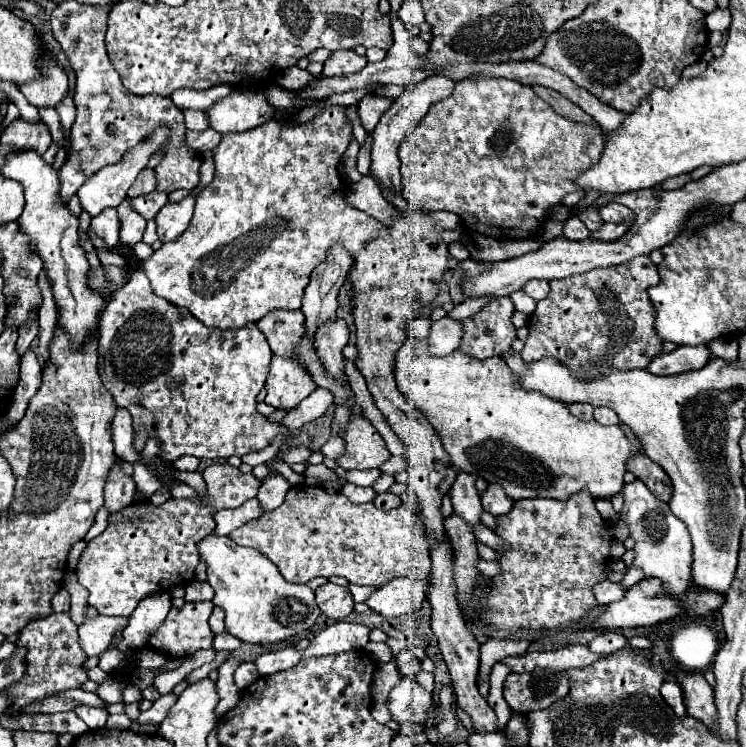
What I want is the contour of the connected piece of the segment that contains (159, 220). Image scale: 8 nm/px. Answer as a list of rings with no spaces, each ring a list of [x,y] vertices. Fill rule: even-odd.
[[[190,194],[180,202],[166,202],[160,208],[154,220],[158,224],[158,236],[162,242],[176,240],[176,236],[180,236],[188,228],[194,212],[194,202],[196,198]]]

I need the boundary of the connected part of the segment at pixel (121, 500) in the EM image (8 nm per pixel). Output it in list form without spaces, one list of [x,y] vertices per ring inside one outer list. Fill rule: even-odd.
[[[120,460],[112,466],[108,482],[106,482],[106,490],[104,490],[104,508],[114,514],[124,510],[128,504],[132,504],[132,494],[134,494],[134,480],[132,476],[126,476],[120,470]]]

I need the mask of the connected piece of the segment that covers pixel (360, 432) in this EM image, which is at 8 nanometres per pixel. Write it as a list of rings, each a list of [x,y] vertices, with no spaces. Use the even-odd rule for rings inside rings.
[[[354,414],[350,418],[350,424],[344,432],[344,440],[346,454],[338,460],[338,466],[342,466],[344,470],[380,468],[392,456],[372,422],[368,422],[360,414]]]

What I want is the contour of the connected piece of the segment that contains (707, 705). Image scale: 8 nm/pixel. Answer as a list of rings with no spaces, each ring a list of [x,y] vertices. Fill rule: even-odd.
[[[678,672],[676,680],[684,688],[684,704],[688,716],[702,720],[710,730],[714,730],[716,722],[716,704],[714,704],[714,690],[704,680],[700,672]]]

